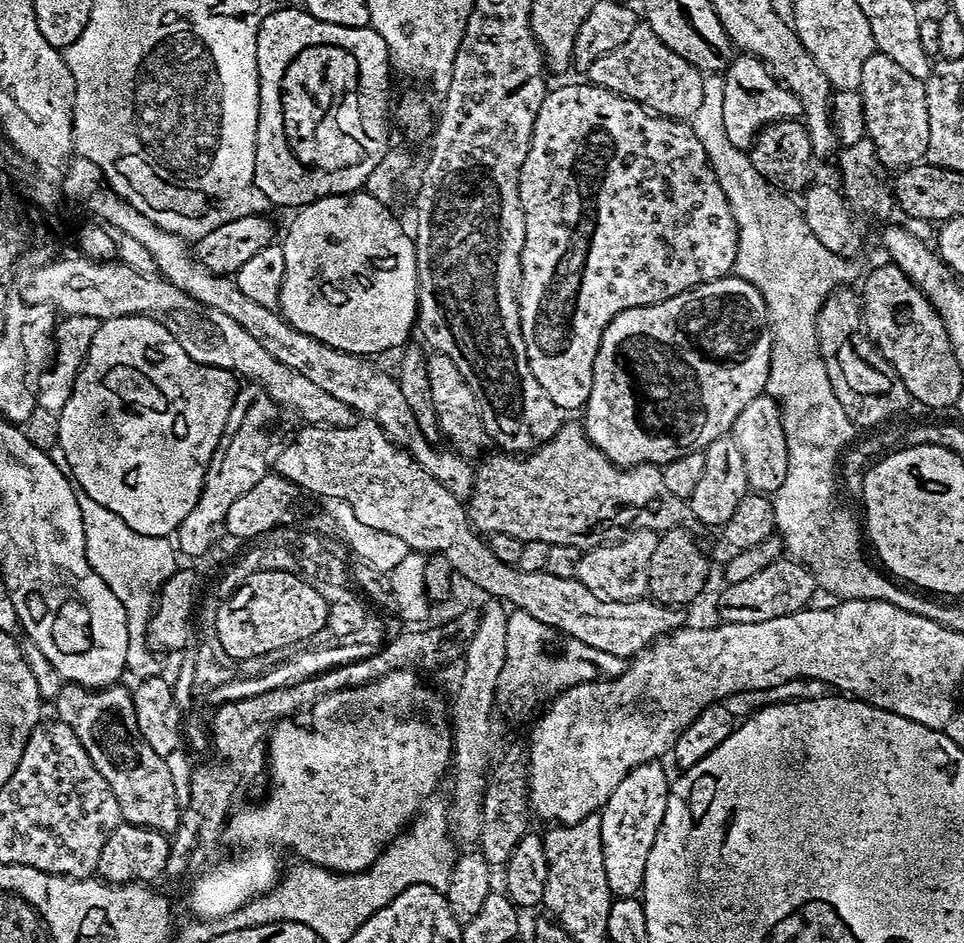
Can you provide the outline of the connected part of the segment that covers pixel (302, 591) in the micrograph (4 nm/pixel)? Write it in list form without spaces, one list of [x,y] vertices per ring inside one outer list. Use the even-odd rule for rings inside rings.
[[[266,571],[250,574],[236,588],[235,592],[221,602],[217,620],[214,623],[218,640],[230,658],[240,661],[256,656],[268,655],[279,648],[291,649],[298,642],[318,634],[327,622],[327,606],[312,582],[303,580],[295,572]]]

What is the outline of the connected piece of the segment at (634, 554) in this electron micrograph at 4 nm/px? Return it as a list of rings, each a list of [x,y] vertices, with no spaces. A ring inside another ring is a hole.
[[[630,532],[623,540],[581,551],[575,579],[604,600],[638,600],[647,593],[650,558],[658,546],[655,532]]]

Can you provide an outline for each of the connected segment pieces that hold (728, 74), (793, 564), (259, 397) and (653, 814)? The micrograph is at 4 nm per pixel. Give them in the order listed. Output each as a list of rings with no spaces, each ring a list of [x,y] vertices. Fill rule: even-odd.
[[[740,54],[729,63],[723,73],[724,97],[722,98],[722,122],[726,126],[726,138],[743,150],[751,149],[760,129],[776,120],[796,118],[801,115],[798,98],[788,89],[779,86],[760,88],[762,65],[756,56]]]
[[[781,558],[756,572],[754,578],[746,578],[743,582],[731,581],[724,587],[718,598],[719,621],[745,625],[770,621],[774,617],[784,617],[800,611],[813,601],[811,598],[818,585],[804,565],[790,558]]]
[[[245,383],[237,391],[226,430],[208,463],[198,502],[174,533],[175,547],[183,555],[185,552],[188,556],[200,556],[210,551],[216,535],[221,535],[230,506],[234,506],[234,502],[238,502],[238,498],[242,498],[242,494],[246,494],[246,490],[253,488],[269,471],[270,460],[264,457],[264,451],[268,448],[268,427],[276,412],[278,405],[258,383]]]
[[[663,763],[643,764],[614,789],[614,794],[600,809],[602,822],[602,866],[606,866],[606,886],[610,886],[613,897],[639,897],[644,890],[646,878],[646,858],[650,858],[650,846],[662,826],[666,814],[670,776],[664,773]]]

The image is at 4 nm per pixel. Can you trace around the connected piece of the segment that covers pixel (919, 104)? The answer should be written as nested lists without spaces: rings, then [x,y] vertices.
[[[875,51],[862,68],[859,94],[865,112],[867,139],[874,142],[885,169],[903,170],[921,163],[928,155],[930,114],[926,106],[925,81],[913,78],[898,62]]]

